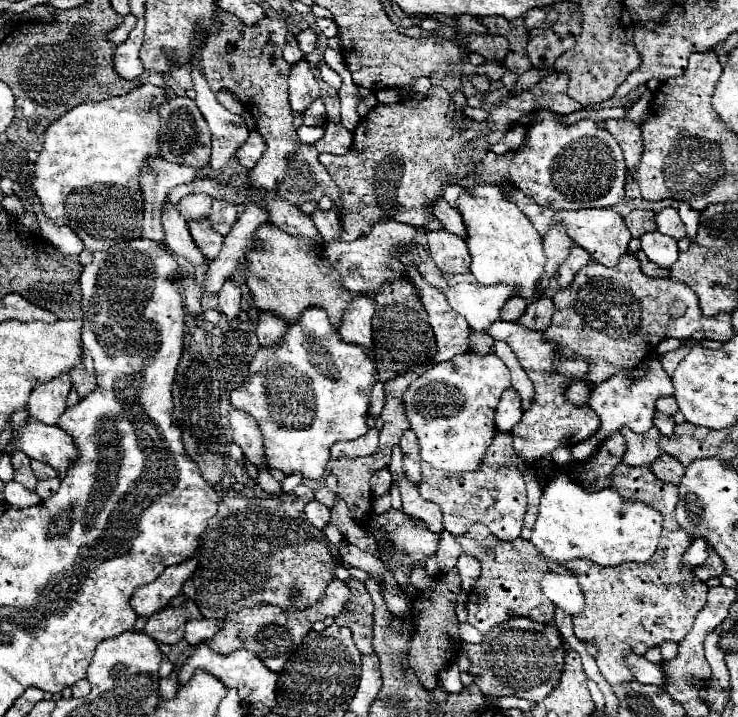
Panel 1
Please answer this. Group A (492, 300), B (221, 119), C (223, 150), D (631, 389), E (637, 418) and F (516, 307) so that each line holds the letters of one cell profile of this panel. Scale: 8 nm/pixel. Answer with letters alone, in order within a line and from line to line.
A
B C
D E
F

